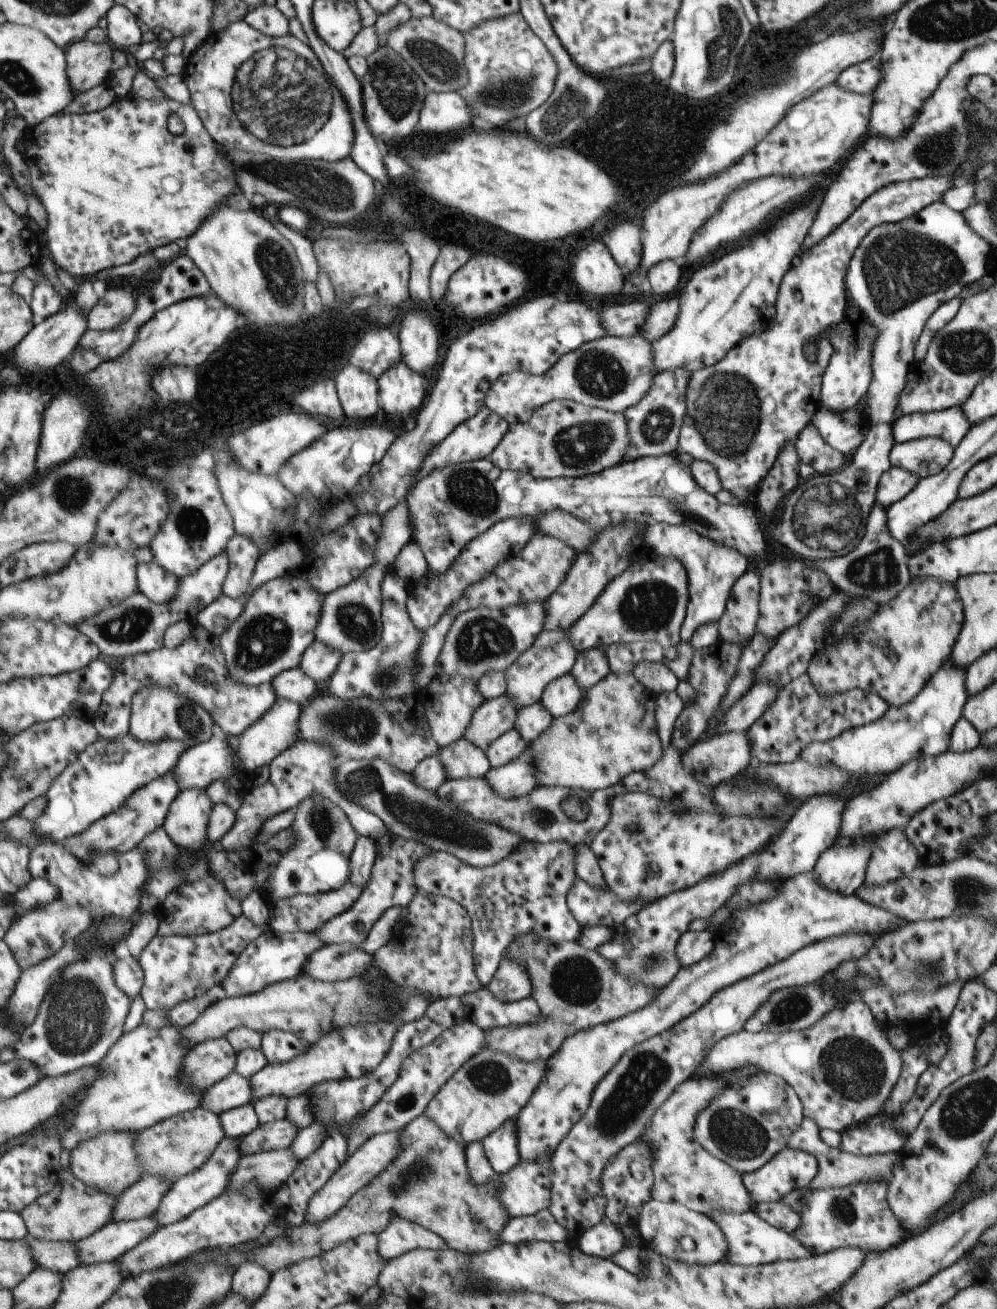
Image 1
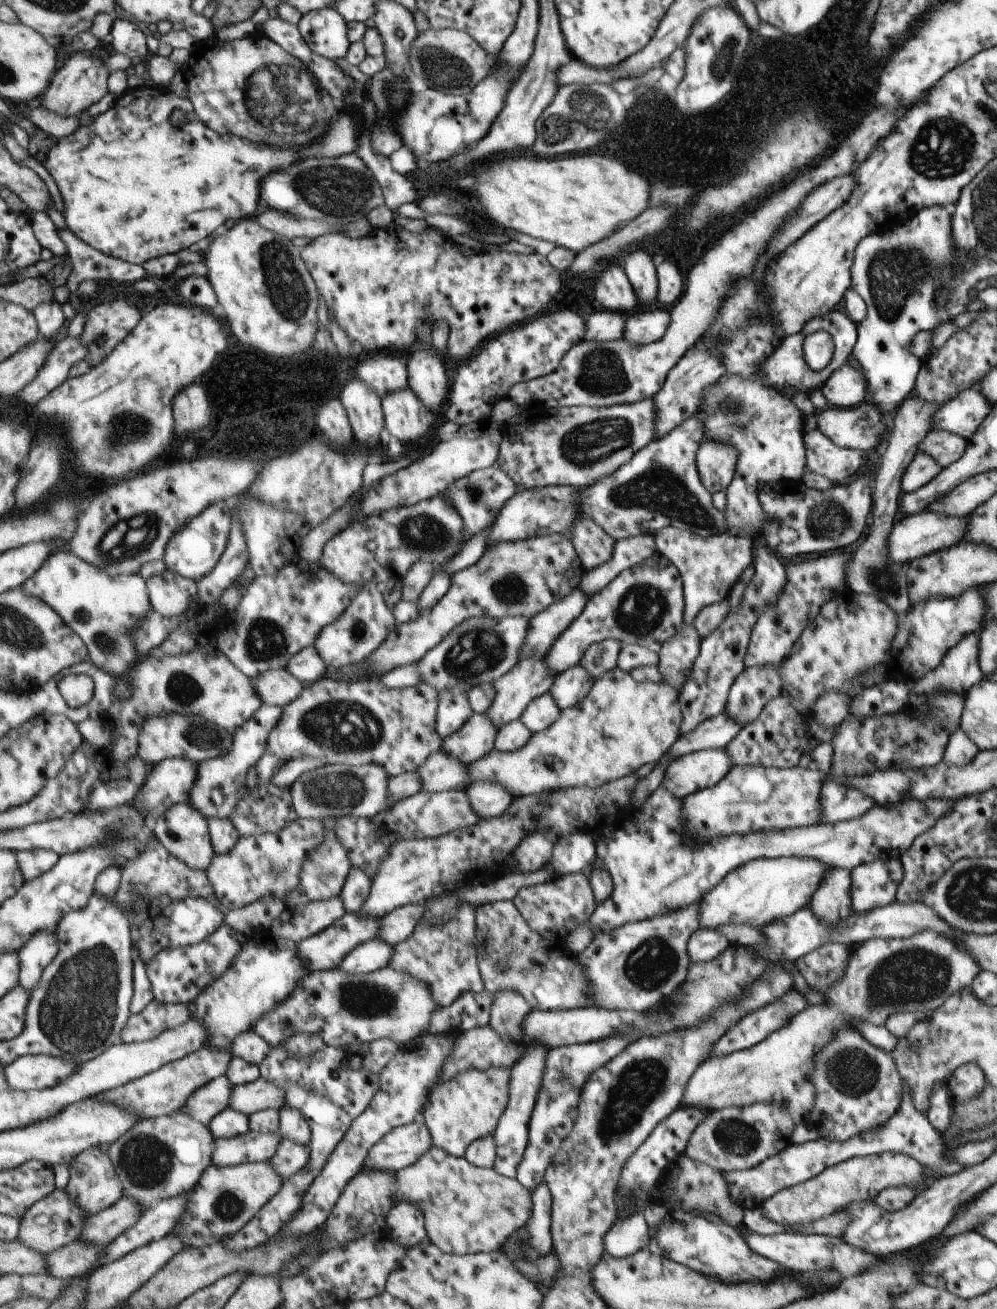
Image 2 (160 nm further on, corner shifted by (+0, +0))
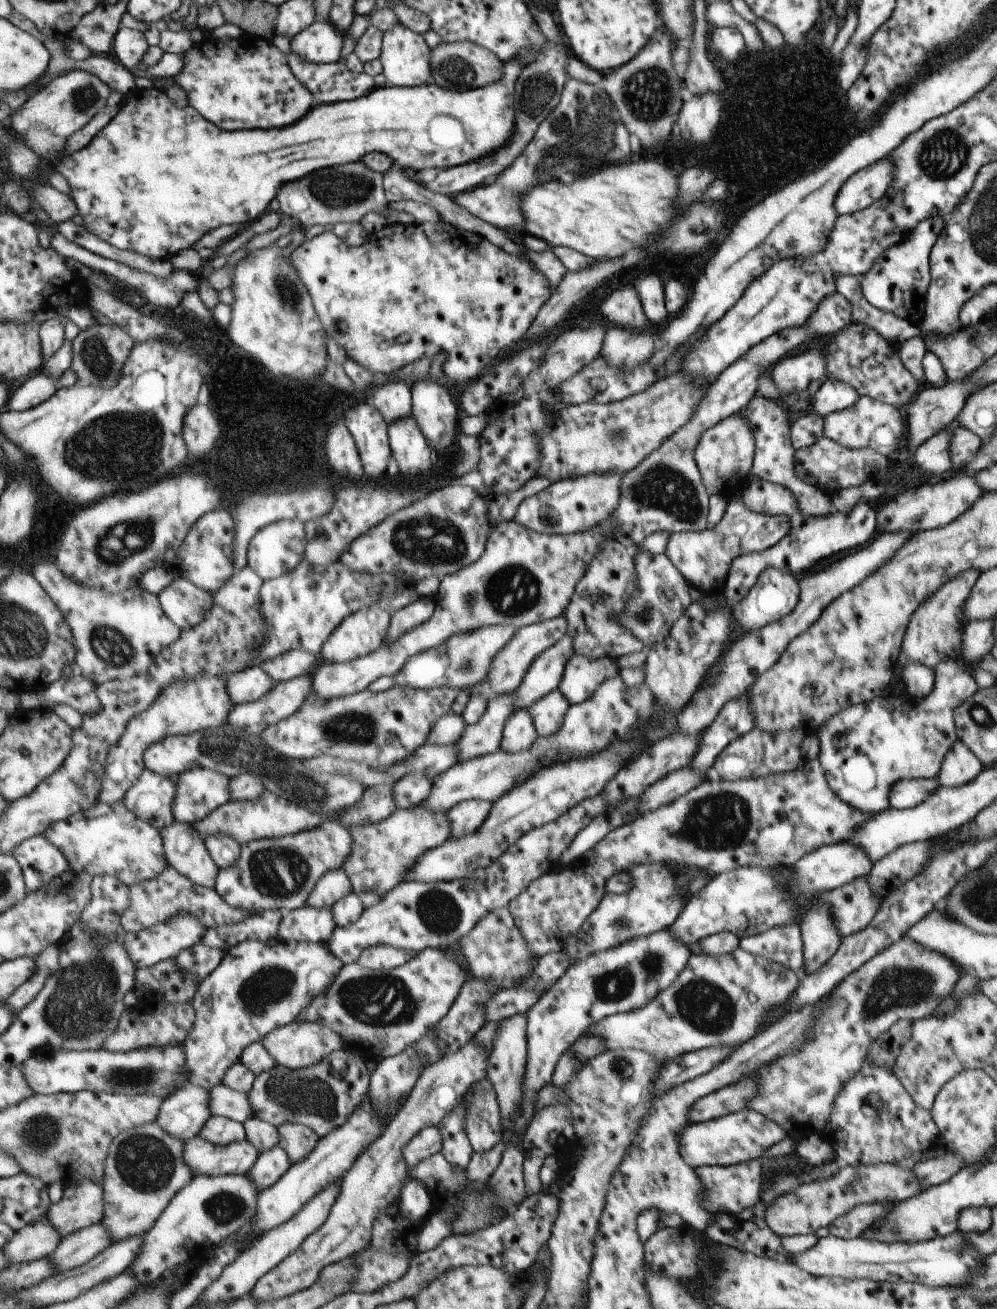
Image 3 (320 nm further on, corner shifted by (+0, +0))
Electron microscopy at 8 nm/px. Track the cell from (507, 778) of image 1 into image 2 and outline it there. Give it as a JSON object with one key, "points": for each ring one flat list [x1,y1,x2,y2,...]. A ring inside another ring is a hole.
{"points":[[482,781,465,788,472,811,479,819,499,816,512,801,512,796,500,786]]}

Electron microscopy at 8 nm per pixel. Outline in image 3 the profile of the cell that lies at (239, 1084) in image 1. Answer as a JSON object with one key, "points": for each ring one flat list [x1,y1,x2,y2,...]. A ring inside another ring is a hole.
{"points":[[187,1081,163,1102,156,1122,171,1136,189,1141,199,1136,211,1120,209,1102,211,1090]]}

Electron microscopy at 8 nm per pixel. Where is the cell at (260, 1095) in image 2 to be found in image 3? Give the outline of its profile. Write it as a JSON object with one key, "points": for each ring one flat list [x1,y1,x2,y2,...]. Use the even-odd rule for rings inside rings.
{"points":[[224,1083,217,1084,211,1090,209,1112,211,1112,211,1117,223,1116,235,1122,241,1122,241,1124,255,1116,249,1093,234,1090]]}

